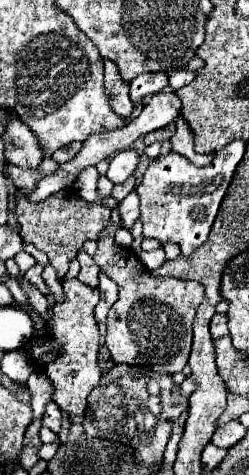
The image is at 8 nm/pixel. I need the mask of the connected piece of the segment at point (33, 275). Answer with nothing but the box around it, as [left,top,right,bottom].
[25,262,51,295]

